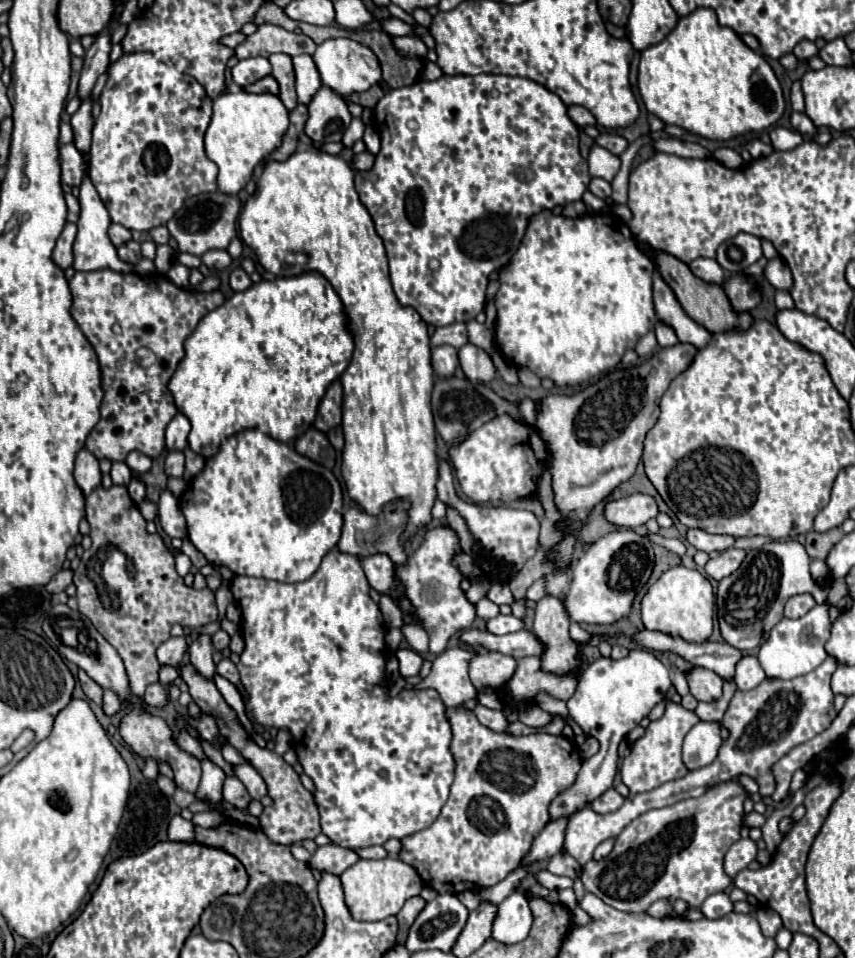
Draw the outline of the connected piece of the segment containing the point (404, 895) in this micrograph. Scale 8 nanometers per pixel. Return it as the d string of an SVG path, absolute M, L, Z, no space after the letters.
M397 857L387 859L359 859L341 875L341 887L345 893L345 905L355 921L381 921L391 915L397 915L403 903L423 889L421 875L407 863Z

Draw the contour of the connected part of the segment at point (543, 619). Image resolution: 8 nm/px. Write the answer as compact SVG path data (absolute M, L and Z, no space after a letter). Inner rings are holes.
M545 597L537 603L533 633L543 645L541 669L553 675L579 675L579 645L569 637L569 617L561 597Z

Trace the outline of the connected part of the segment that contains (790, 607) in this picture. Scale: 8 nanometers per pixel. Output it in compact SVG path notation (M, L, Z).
M805 593L805 595L793 595L789 601L787 601L787 605L785 605L785 617L789 617L789 619L797 619L797 617L803 617L809 609L813 609L815 607L815 599L813 599L813 595L809 595L809 593Z

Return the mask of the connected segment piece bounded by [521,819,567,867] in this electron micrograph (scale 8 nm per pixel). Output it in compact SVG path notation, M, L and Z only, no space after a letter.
M557 819L557 821L547 823L547 827L533 839L533 847L529 849L529 855L521 859L521 867L533 865L543 859L551 859L553 855L563 851L565 825L567 825L567 819Z

